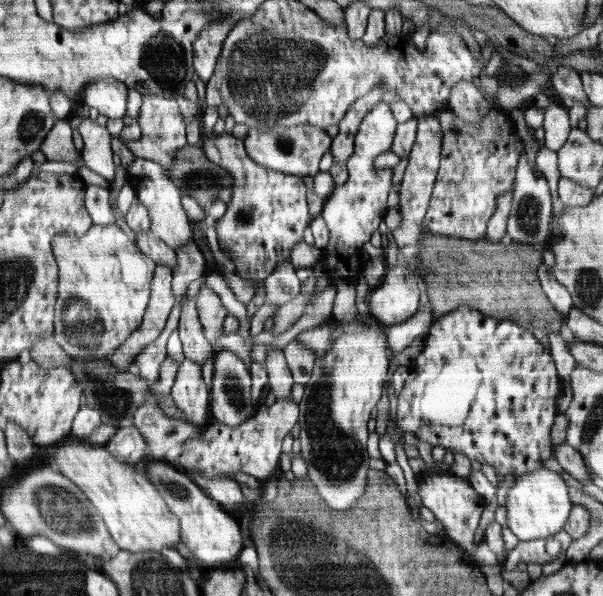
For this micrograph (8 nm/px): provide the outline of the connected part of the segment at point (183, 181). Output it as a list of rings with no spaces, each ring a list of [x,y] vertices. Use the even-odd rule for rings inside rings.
[[[186,144],[176,150],[172,170],[167,173],[182,193],[194,197],[203,208],[207,208],[220,188],[232,189],[234,182],[228,171],[206,157],[199,144]]]

